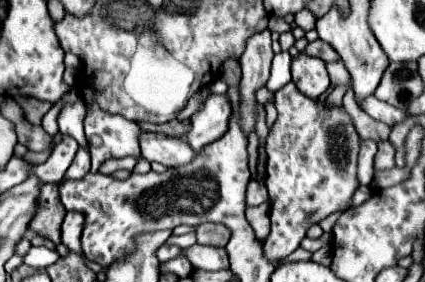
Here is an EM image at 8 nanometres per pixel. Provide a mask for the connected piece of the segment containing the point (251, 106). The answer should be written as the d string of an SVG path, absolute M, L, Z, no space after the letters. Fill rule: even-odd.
M260 31L246 41L246 47L240 65L242 65L242 79L240 79L240 95L242 95L242 111L238 111L238 119L242 119L242 127L246 137L256 129L256 91L266 85L270 77L270 63L272 63L272 47L270 47L270 31Z

